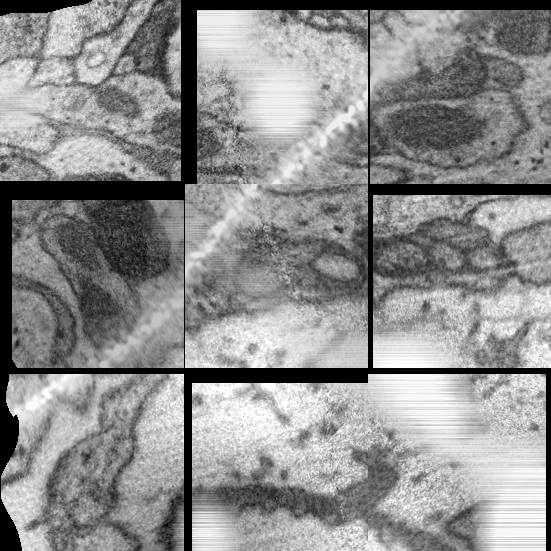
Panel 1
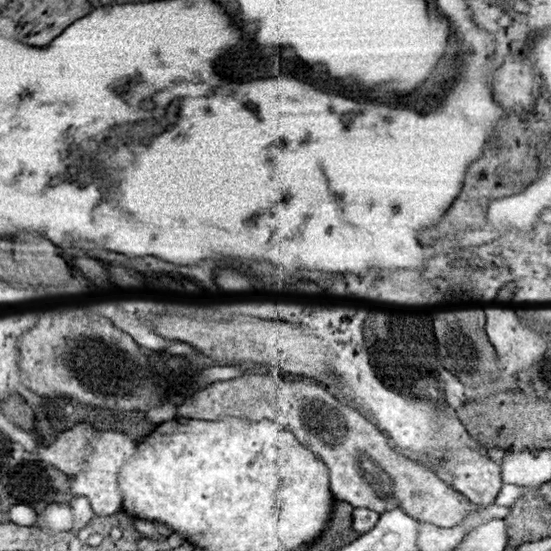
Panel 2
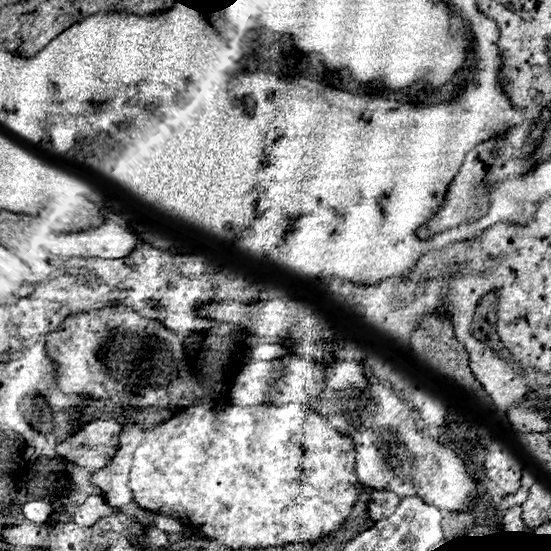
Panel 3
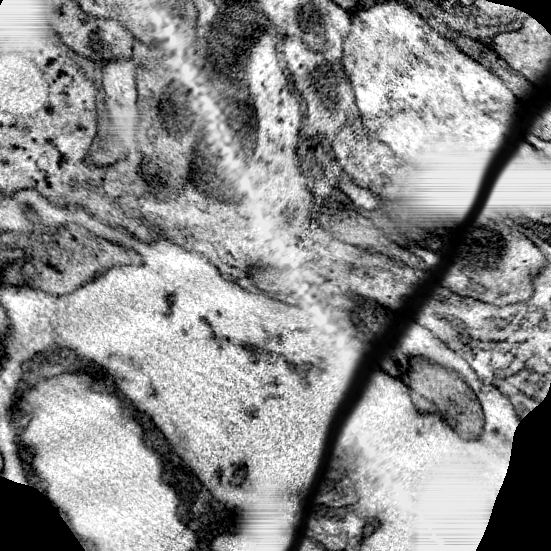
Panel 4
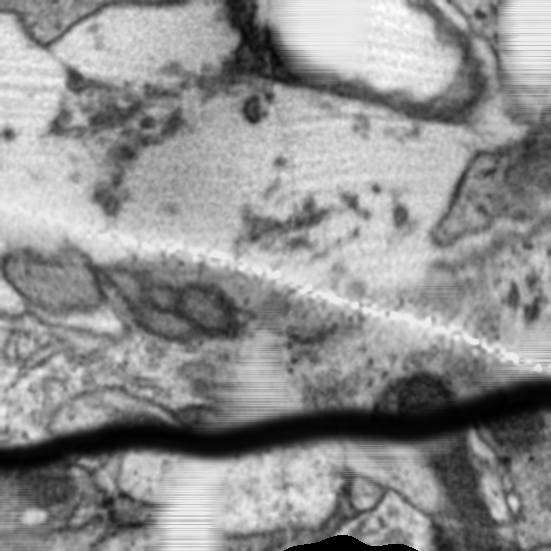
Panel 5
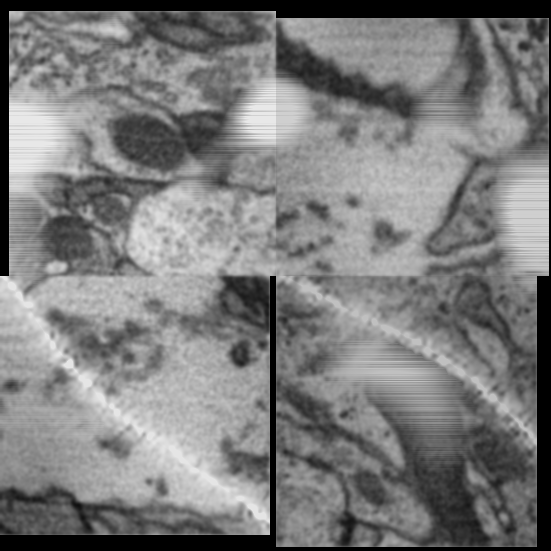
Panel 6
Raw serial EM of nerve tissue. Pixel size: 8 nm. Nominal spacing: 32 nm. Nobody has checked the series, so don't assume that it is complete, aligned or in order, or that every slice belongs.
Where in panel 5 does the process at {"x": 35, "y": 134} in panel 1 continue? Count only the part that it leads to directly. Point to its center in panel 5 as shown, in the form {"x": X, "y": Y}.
{"x": 490, "y": 491}

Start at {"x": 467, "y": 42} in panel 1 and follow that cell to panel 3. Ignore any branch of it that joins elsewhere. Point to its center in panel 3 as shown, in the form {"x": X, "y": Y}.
{"x": 97, "y": 444}

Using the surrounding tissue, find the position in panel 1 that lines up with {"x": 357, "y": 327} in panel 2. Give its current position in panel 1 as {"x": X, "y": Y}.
{"x": 171, "y": 238}

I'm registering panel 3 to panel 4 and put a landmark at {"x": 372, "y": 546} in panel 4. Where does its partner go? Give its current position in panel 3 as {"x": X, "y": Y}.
{"x": 34, "y": 127}

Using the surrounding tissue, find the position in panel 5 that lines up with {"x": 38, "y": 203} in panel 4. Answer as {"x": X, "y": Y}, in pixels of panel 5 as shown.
{"x": 515, "y": 220}

